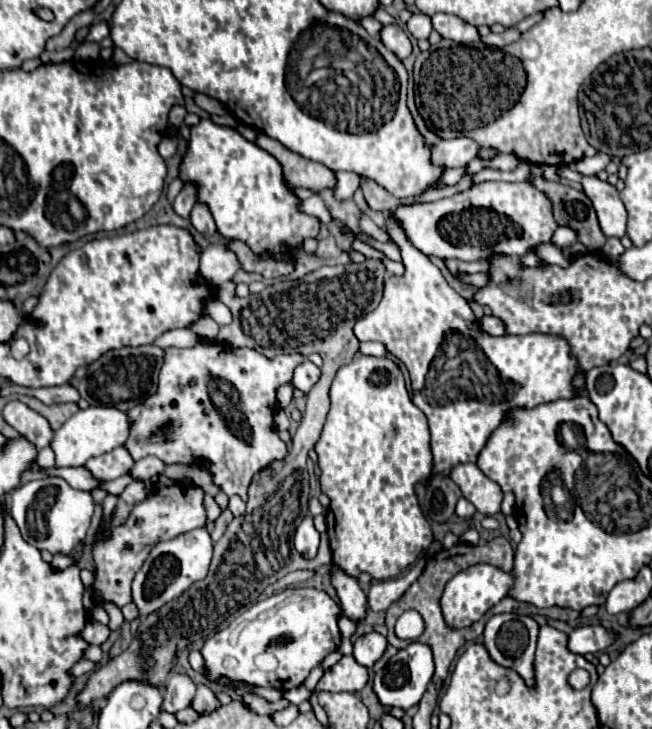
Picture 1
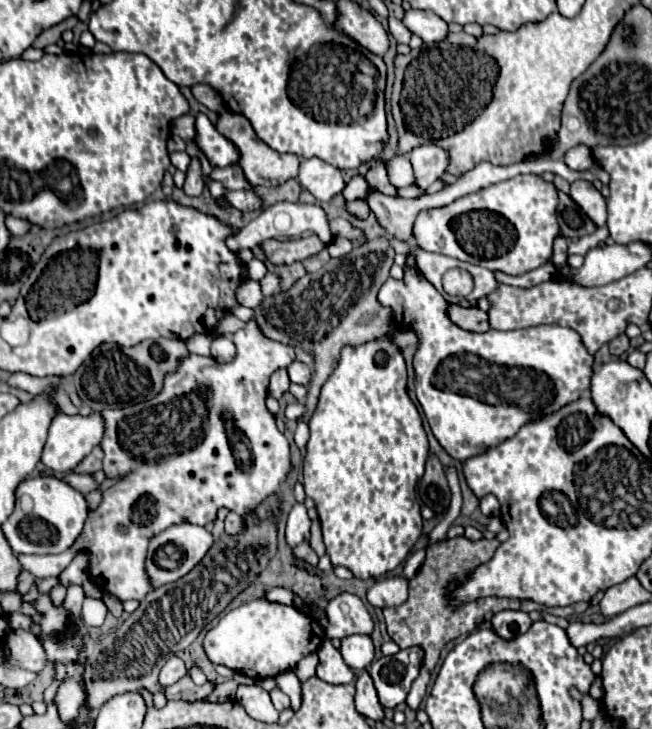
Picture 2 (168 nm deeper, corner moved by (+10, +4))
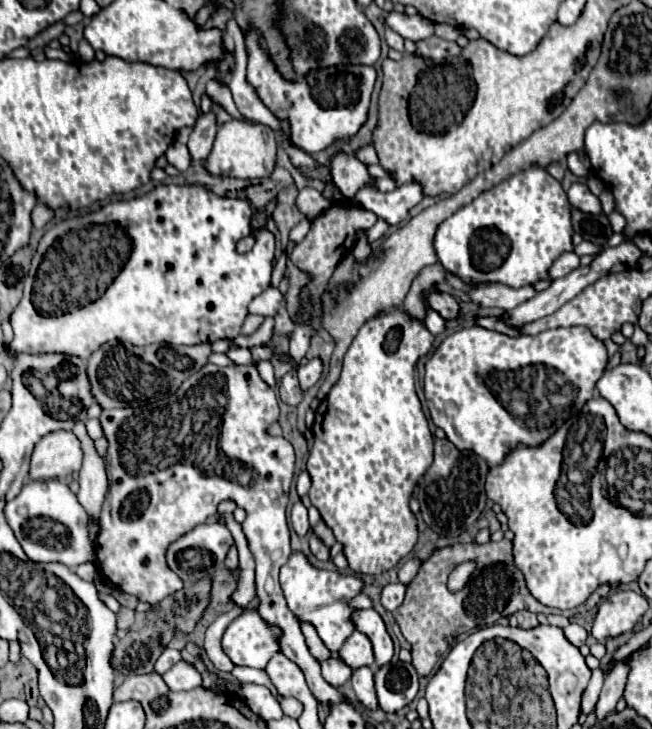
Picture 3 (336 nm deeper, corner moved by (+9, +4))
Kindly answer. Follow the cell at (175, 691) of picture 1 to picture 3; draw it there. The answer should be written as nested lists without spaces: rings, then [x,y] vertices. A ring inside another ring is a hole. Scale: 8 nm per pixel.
[[[165,648],[163,652],[161,652],[161,656],[157,658],[157,662],[155,662],[155,672],[157,674],[163,674],[163,672],[167,672],[175,662],[179,662],[181,660],[181,654],[179,654],[179,650],[173,650],[173,648]]]

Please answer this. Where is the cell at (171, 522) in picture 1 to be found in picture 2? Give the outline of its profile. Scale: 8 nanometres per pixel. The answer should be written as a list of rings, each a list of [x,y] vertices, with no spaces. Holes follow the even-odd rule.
[[[250,320],[238,336],[234,336],[234,344],[236,358],[232,362],[220,364],[210,356],[188,354],[178,362],[174,372],[164,376],[164,386],[156,398],[144,404],[102,412],[106,422],[100,444],[104,450],[104,472],[108,478],[116,478],[118,482],[102,494],[100,506],[88,512],[82,534],[68,550],[46,556],[20,554],[18,560],[26,570],[30,570],[36,578],[58,576],[78,552],[86,552],[90,558],[90,576],[98,588],[118,600],[142,600],[152,590],[144,570],[144,554],[148,542],[156,534],[182,522],[206,526],[216,518],[216,512],[222,506],[234,510],[236,514],[246,514],[268,494],[280,488],[290,470],[290,448],[284,434],[278,432],[274,416],[268,412],[264,400],[268,396],[270,376],[278,368],[286,368],[294,362],[296,354],[290,346],[274,342],[256,330],[254,320]],[[222,414],[230,414],[232,422],[224,422]]]

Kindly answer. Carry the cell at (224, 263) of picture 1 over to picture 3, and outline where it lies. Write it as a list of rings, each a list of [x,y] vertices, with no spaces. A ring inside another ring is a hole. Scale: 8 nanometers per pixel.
[[[305,186],[297,196],[297,206],[309,220],[313,220],[317,218],[317,214],[321,214],[321,210],[325,210],[325,206],[329,206],[329,202],[321,196],[321,192],[311,186]]]

